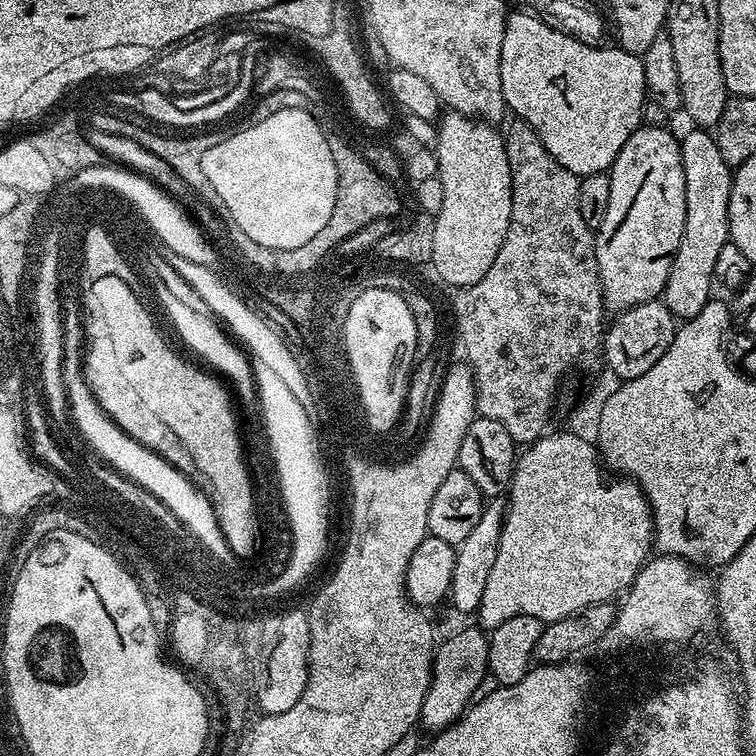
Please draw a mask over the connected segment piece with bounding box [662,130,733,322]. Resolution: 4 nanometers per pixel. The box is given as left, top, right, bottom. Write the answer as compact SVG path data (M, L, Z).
M691 131L679 137L682 170L686 178L686 222L662 293L662 303L680 322L694 319L702 306L713 299L714 261L718 259L718 250L730 242L728 215L733 169L722 158L711 131Z

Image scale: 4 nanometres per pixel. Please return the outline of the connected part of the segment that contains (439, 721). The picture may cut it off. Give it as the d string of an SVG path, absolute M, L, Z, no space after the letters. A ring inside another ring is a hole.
M479 627L456 632L444 645L435 649L432 658L432 681L422 702L419 723L431 730L443 730L456 723L473 703L472 695L478 689L488 670L488 636Z

